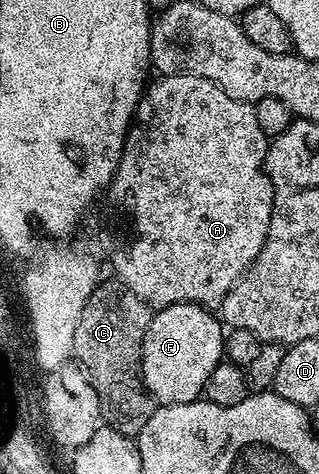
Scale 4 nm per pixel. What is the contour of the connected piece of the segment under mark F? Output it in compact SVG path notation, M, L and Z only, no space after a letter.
M175 303L159 308L146 329L142 345L144 385L153 400L161 404L193 403L201 398L206 377L224 359L225 334L221 320L199 303Z

